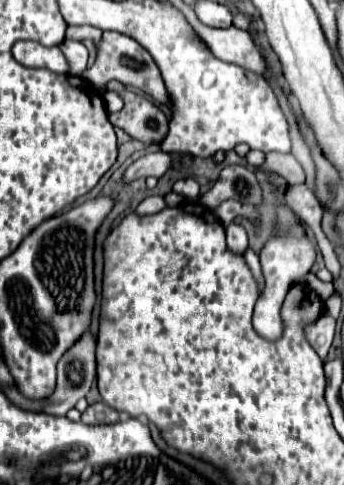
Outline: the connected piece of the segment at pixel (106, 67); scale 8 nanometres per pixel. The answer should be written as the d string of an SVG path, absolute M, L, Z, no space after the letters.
M104 31L102 33L102 39L98 43L98 55L96 55L94 65L90 67L88 79L96 89L106 85L108 81L120 81L122 85L142 89L144 93L152 95L156 101L166 103L168 107L172 107L172 99L170 99L170 95L166 91L166 85L164 85L164 79L160 75L160 69L154 63L154 59L150 57L150 53L140 43L136 43L132 37L116 33L116 31Z

